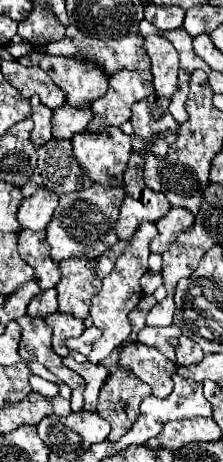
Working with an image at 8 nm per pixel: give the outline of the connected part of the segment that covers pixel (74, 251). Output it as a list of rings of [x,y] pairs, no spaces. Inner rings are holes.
[[[94,183],[88,189],[72,191],[60,195],[60,203],[52,215],[52,221],[46,227],[46,241],[50,245],[52,259],[62,261],[70,257],[88,257],[96,259],[108,247],[112,247],[118,237],[114,231],[116,225],[116,211],[120,209],[120,203],[124,199],[124,187],[106,187],[100,183]]]

